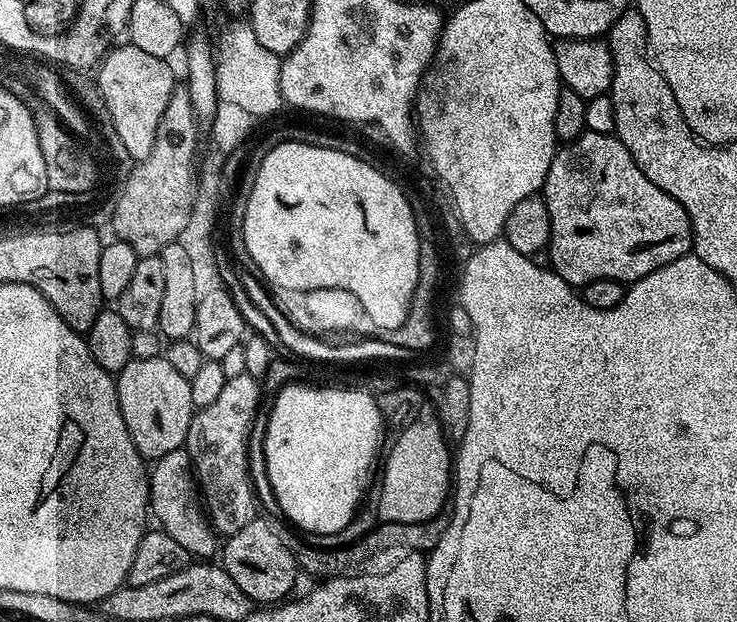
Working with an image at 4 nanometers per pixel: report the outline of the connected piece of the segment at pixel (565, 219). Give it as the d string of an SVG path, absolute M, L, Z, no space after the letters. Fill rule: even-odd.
M586 130L576 140L565 143L552 160L542 195L550 210L552 238L547 249L552 253L551 269L573 286L583 286L598 278L635 282L693 251L692 223L686 210L638 170L638 162L634 162L630 150L615 134L607 136Z

